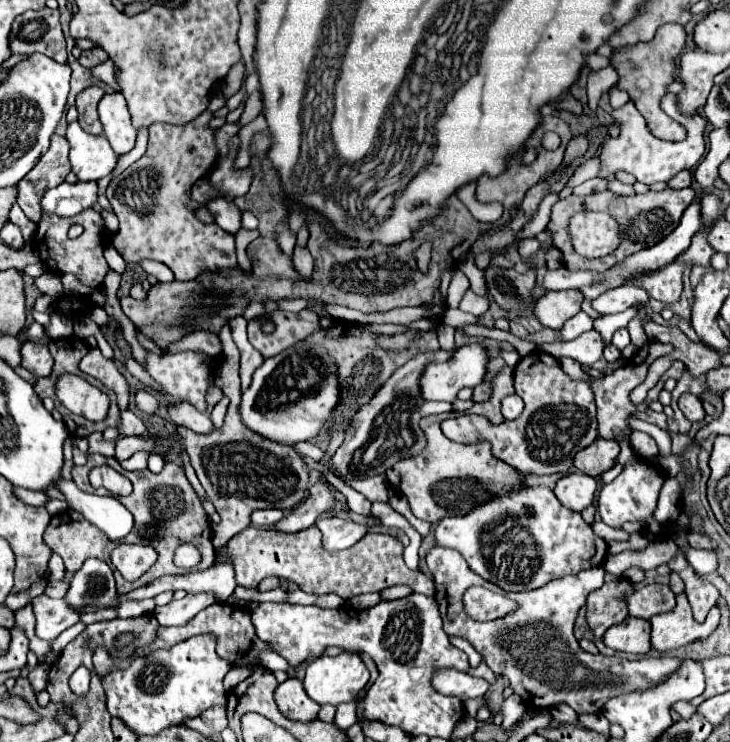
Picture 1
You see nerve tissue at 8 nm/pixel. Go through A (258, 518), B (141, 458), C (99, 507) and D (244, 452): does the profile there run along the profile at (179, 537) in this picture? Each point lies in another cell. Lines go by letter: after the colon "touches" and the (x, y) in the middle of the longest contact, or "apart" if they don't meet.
A: apart
B: touches (130, 470)
C: touches (130, 514)
D: touches (211, 539)

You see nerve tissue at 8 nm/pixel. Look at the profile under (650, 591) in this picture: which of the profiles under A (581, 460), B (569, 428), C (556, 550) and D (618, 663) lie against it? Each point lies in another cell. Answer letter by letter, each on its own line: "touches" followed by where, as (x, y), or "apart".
A: apart
B: apart
C: apart
D: apart

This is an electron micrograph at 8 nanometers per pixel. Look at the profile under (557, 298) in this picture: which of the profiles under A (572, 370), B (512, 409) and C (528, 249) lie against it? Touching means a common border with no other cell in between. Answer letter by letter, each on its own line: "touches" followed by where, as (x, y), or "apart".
A: apart
B: apart
C: apart

